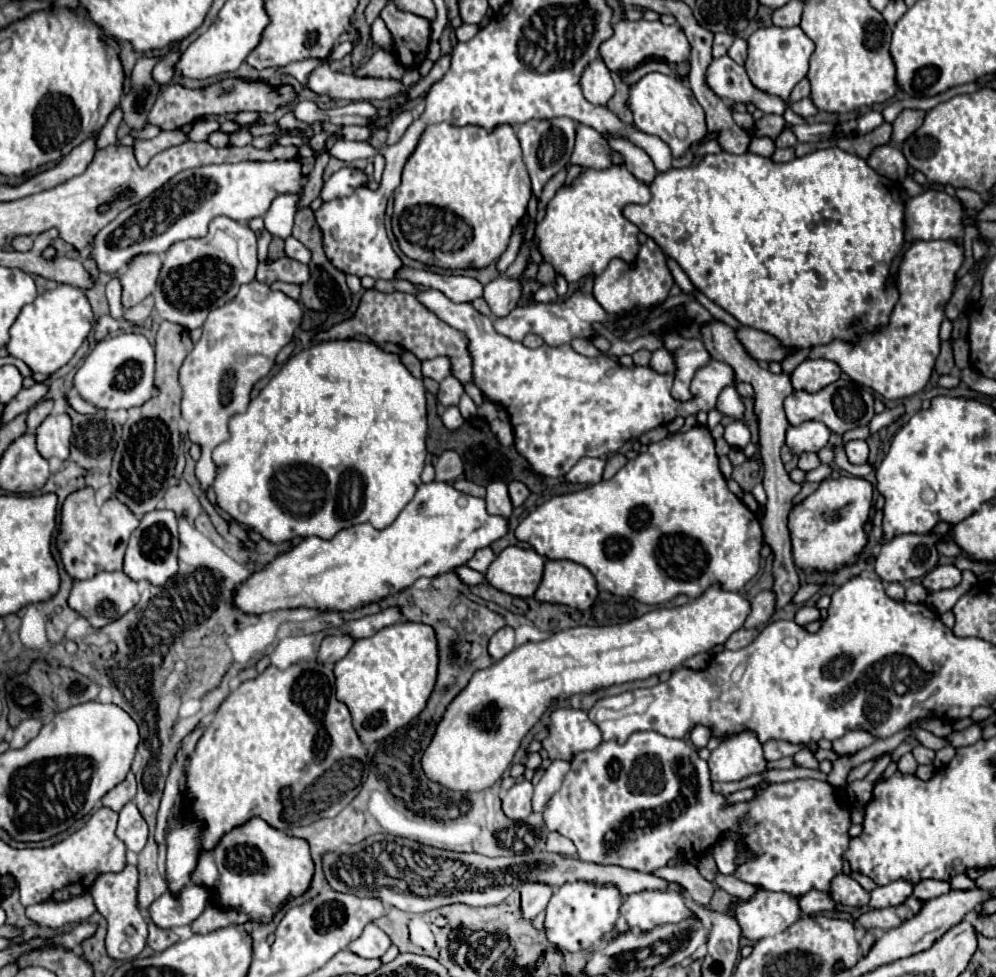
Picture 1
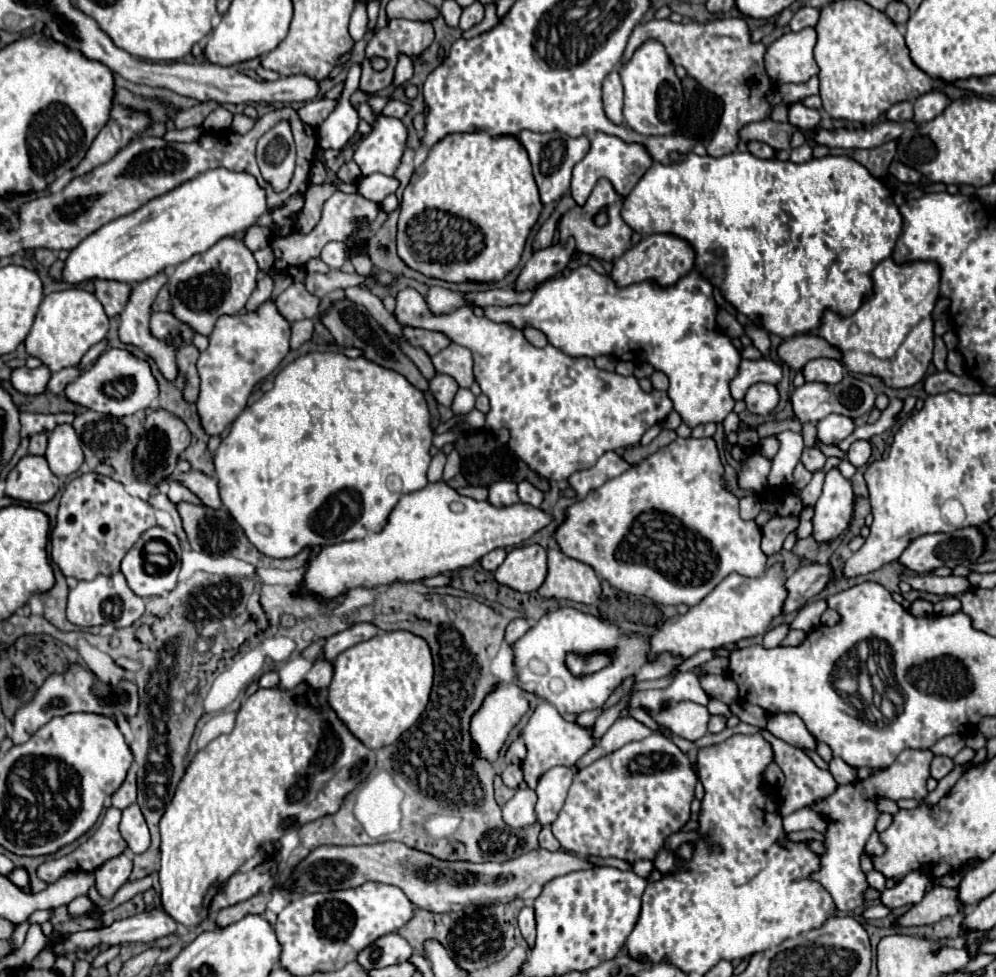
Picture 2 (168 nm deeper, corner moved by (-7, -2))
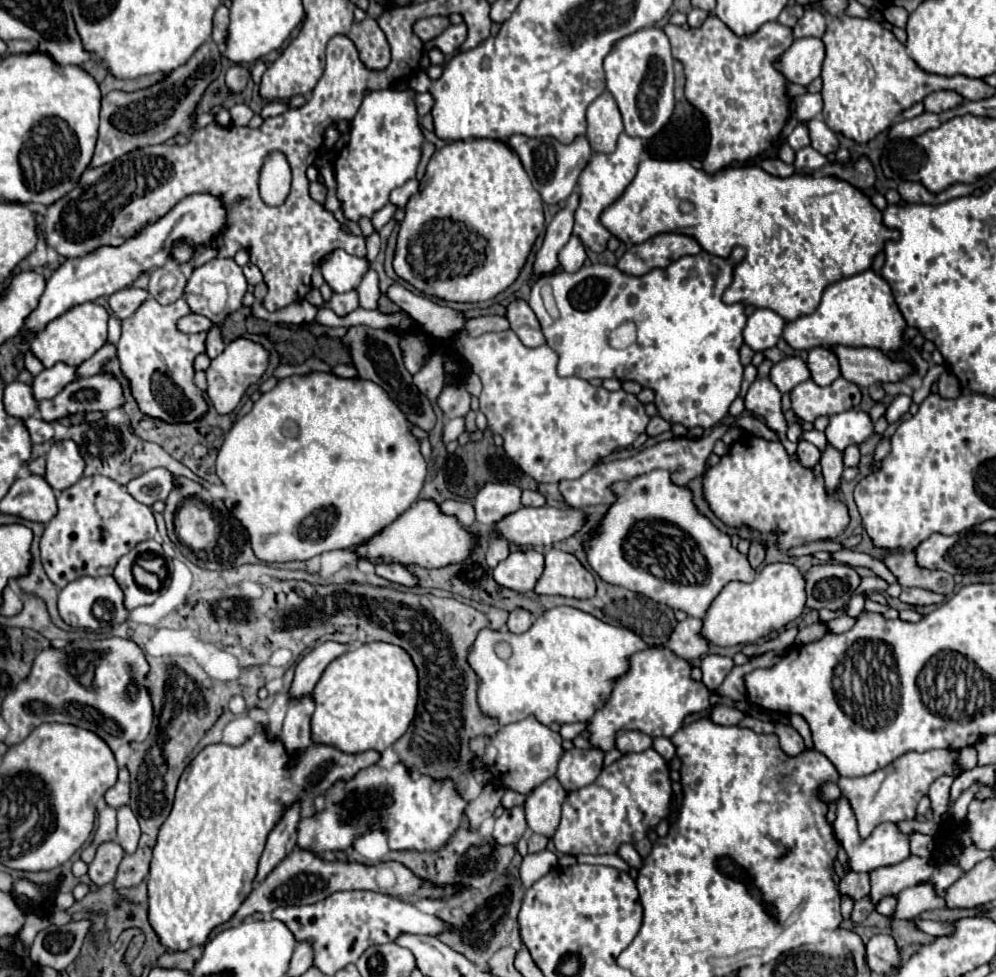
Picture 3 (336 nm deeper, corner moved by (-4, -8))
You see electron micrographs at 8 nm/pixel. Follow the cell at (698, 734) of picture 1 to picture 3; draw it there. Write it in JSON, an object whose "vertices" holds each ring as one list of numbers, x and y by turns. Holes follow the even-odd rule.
{"vertices":[[717,705,711,711,711,721,717,725,737,725,739,719,743,719,743,713,727,705]]}

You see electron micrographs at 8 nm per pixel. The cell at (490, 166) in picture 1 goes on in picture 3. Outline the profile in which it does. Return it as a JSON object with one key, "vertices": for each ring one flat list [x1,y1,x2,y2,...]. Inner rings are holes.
{"vertices":[[493,139,453,141,433,153,419,193,405,205,393,269,401,279,425,295,459,303,487,301,505,291,519,277,543,225,541,195,533,189,521,159,507,143]]}

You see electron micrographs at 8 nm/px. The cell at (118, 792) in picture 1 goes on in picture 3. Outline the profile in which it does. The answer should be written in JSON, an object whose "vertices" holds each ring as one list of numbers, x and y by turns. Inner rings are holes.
{"vertices":[[121,767,117,783,105,793,105,803,113,809,119,809,129,803,129,773,125,767]]}

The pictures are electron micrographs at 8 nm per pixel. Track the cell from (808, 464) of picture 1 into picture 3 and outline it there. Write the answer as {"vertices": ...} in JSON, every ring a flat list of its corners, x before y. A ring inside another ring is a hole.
{"vertices":[[801,439,799,445,797,445,797,457,799,457,799,463,805,469,813,469,819,463,819,459,821,459,821,451,815,445,811,445,809,441]]}

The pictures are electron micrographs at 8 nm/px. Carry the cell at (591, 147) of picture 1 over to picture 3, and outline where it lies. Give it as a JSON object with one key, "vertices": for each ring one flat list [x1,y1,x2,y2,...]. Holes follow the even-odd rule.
{"vertices":[[621,133,619,141,617,141,617,149,613,153,593,153,591,161,587,163,587,167,579,175,579,183,577,183,577,187,579,187,579,205,575,209,575,229,573,229,573,233,583,241,583,245,587,245,595,253,605,251,607,241,611,237,611,233,607,231,607,227,601,223,599,217,629,187,631,179,637,173,641,153,643,153,643,141,635,139,635,137,629,137,627,133]]}

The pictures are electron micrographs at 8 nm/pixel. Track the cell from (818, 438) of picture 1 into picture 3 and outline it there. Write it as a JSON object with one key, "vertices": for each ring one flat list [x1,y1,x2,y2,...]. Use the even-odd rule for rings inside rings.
{"vertices":[[855,409,833,415,825,429,827,441,839,451,843,451,849,445,863,443,865,439,871,437,871,433,873,433,873,423,869,415]]}

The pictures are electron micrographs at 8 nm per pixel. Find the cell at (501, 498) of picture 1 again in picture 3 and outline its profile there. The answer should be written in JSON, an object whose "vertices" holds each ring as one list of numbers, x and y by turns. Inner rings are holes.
{"vertices":[[489,483,475,497,477,521,483,525,493,525,517,509,521,509,521,489,511,483]]}

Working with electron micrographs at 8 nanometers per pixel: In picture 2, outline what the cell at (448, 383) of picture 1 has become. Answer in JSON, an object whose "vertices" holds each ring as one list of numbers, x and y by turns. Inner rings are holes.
{"vertices":[[436,373,432,379,430,379,430,391,434,395,434,399,440,403,440,405,446,405,450,407,452,405,452,399,458,391,458,383,450,377,450,375,444,375,444,373]]}

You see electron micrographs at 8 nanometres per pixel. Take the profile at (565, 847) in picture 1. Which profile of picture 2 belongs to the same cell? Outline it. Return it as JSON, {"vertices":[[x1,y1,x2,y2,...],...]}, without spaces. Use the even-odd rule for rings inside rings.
{"vertices":[[542,827,540,835,538,835,538,843,540,843,542,849,548,849,548,851,558,851,558,849,560,849,560,843,558,843,558,839,552,835,550,827]]}

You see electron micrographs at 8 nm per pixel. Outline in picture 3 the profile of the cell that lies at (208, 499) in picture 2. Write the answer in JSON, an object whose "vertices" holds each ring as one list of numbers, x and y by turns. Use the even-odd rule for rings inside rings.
{"vertices":[[157,467,157,469,151,469,151,471,143,473,141,477,129,481,127,491,129,491,139,503,151,507,155,501,167,499,169,491,175,487,173,481,175,481,175,477,171,475,169,469]]}

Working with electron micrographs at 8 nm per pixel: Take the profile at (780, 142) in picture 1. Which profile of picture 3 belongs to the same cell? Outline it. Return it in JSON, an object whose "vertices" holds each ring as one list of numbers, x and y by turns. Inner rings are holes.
{"vertices":[[799,123,799,125,793,129,793,133,787,137,787,143,791,145,793,151,799,151,801,147,807,147,807,145,811,143,811,141,809,141,809,135,807,135,805,123]]}

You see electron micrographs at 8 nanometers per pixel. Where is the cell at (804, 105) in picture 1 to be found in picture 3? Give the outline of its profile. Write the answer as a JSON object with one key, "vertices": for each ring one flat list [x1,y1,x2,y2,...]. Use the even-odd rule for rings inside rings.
{"vertices":[[805,93,805,95,793,99,791,115,797,121,809,121,809,119,815,119,821,113,821,109,823,109,821,95,819,93]]}

